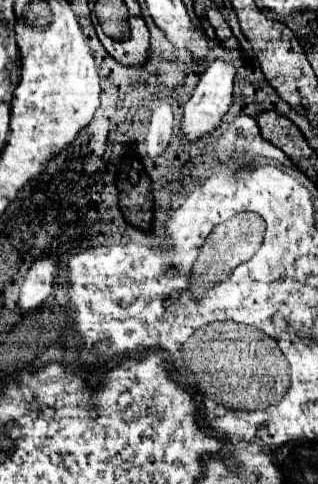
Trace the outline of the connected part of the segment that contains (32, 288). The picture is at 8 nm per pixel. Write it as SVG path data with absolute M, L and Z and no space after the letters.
M44 257L38 259L20 289L20 299L18 299L18 309L22 313L30 313L34 309L38 309L46 297L52 293L52 283L56 277L56 269L58 269L58 257Z

